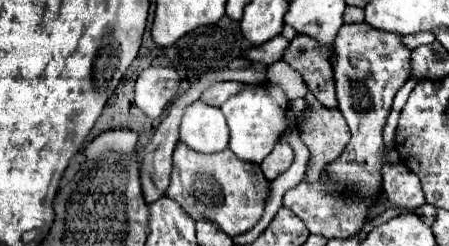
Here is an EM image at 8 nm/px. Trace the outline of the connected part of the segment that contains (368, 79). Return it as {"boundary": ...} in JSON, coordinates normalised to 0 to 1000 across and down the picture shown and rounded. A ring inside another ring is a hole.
{"boundary":[[[820,93],[762,102],[744,167],[744,329],[753,443],[775,492],[784,565],[766,622],[726,679],[717,711],[722,736],[771,752],[793,793],[833,801],[851,760],[851,646],[855,630],[869,663],[886,654],[882,614],[860,614],[851,573],[851,524],[873,435],[882,370],[913,313],[913,199],[895,175],[895,142],[833,118]]]}

